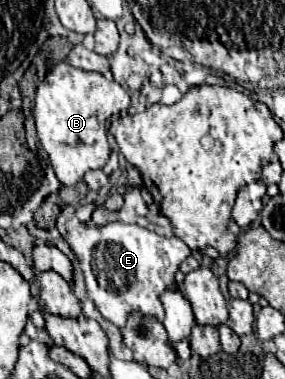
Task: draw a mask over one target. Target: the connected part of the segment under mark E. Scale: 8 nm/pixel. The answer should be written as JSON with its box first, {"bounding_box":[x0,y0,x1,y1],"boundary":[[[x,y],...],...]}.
{"bounding_box":[65,221,191,327],"boundary":[[[119,221],[95,227],[79,223],[65,239],[81,265],[89,297],[105,319],[117,327],[125,327],[131,313],[163,321],[159,293],[171,285],[181,261],[191,255],[191,249],[181,239],[161,237],[145,227]]]}

